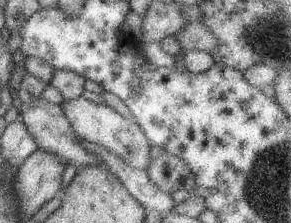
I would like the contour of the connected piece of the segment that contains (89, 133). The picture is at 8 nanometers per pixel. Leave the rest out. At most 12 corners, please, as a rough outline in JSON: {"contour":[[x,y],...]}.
{"contour":[[82,96],[60,107],[80,139],[146,172],[142,128]]}

